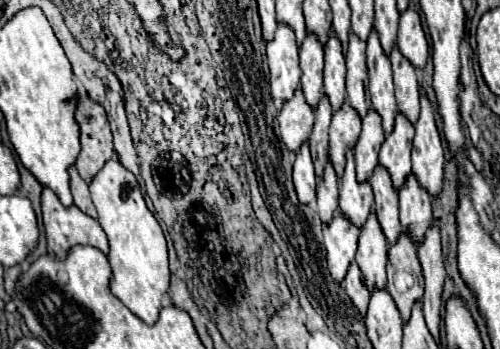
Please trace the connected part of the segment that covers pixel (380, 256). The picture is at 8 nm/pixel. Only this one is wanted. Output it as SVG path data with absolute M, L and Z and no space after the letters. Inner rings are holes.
M371 212L369 220L365 222L359 234L359 248L355 258L365 276L365 284L369 292L383 290L387 284L387 276L385 276L387 250L389 250L389 244L385 242L385 236L381 234L381 226L375 218L375 212Z

